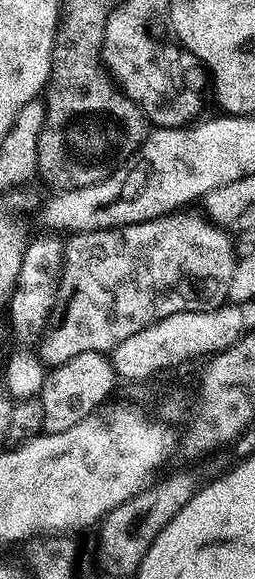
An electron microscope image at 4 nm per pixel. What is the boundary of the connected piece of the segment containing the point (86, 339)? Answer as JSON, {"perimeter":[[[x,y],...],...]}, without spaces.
{"perimeter":[[[175,212],[165,214],[163,218],[153,218],[140,224],[128,224],[111,230],[93,230],[87,234],[71,234],[65,239],[62,247],[62,272],[58,280],[58,300],[54,303],[52,317],[48,323],[48,330],[54,334],[62,334],[61,361],[72,360],[72,356],[80,356],[80,352],[100,352],[106,354],[112,352],[122,341],[128,340],[128,336],[136,336],[144,328],[148,328],[154,322],[164,320],[173,314],[180,312],[200,312],[201,310],[215,310],[218,306],[225,306],[228,302],[228,280],[232,280],[232,268],[236,261],[236,246],[231,235],[220,226],[203,217],[196,218],[190,212]]]}

